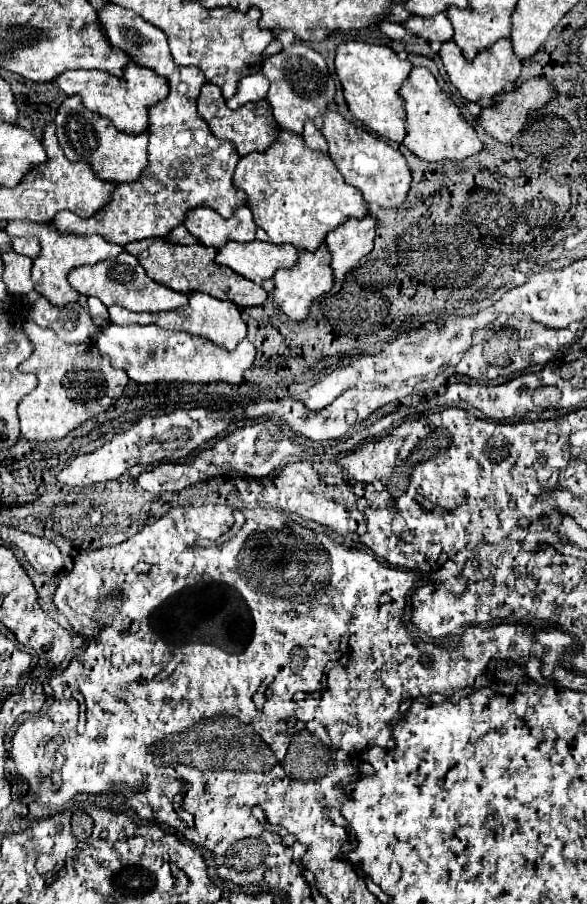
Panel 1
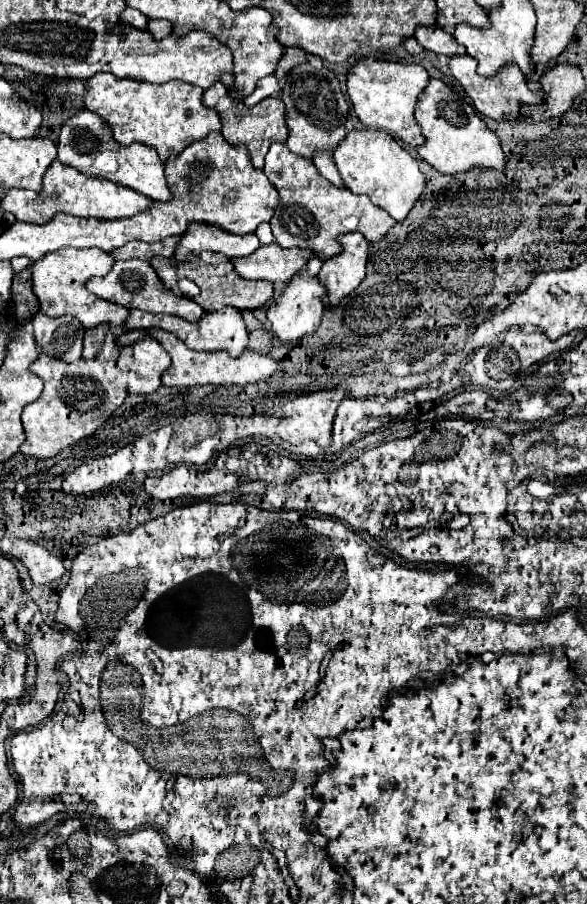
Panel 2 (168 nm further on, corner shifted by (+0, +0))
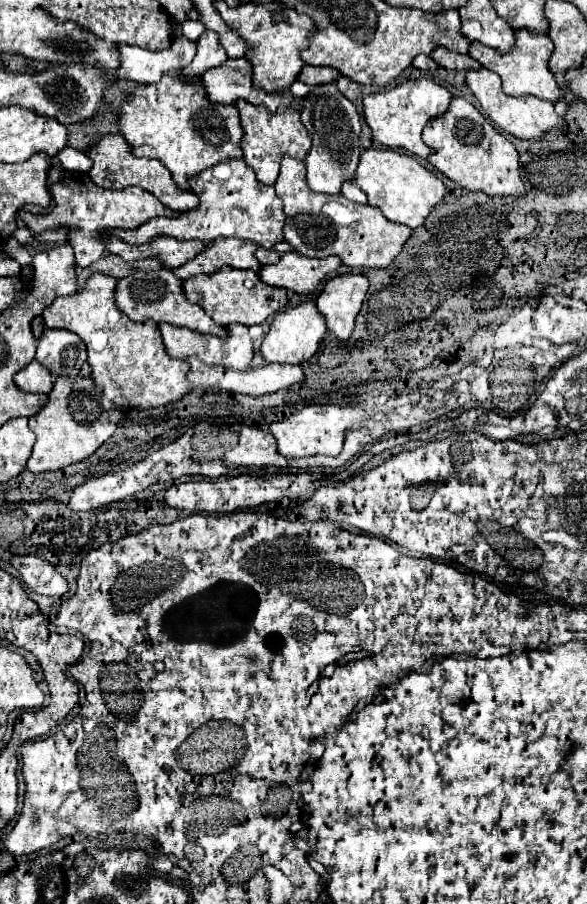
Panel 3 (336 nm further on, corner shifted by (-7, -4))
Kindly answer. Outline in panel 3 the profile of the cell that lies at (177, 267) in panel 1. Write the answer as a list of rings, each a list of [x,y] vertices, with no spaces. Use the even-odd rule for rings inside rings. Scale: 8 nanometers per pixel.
[[[222,269],[220,273],[212,275],[198,275],[192,277],[184,283],[184,293],[186,297],[200,305],[218,325],[232,325],[232,323],[242,323],[242,325],[254,325],[254,323],[264,323],[270,315],[282,311],[288,303],[288,291],[270,287],[260,281],[258,273],[246,271],[246,269]]]

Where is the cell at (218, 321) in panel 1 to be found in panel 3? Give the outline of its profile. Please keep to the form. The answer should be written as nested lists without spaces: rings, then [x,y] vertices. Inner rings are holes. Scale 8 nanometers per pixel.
[[[162,323],[160,329],[162,329],[162,343],[166,347],[166,353],[172,359],[188,359],[194,355],[208,365],[222,365],[222,367],[236,369],[236,371],[246,371],[250,367],[254,351],[252,351],[252,339],[248,335],[246,325],[240,325],[240,323],[228,325],[228,331],[230,331],[228,339],[218,339],[218,337],[204,335],[204,333],[194,333],[190,329],[178,329],[178,327],[166,325],[166,323]]]

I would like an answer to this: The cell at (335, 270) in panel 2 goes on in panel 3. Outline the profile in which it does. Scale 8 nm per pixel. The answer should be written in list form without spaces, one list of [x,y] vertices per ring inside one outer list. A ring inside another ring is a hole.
[[[358,273],[338,275],[330,279],[316,301],[318,311],[326,319],[326,327],[338,341],[348,341],[354,331],[356,315],[368,291],[368,279]]]

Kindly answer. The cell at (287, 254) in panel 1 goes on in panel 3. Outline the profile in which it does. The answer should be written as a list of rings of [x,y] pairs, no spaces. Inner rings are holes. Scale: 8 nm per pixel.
[[[298,251],[284,253],[276,265],[266,265],[258,271],[260,279],[272,287],[282,287],[300,295],[310,295],[320,283],[338,275],[342,261],[338,257],[308,259]]]

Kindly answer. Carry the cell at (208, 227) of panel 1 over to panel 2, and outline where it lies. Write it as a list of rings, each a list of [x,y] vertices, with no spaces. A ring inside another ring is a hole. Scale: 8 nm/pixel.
[[[191,225],[175,251],[175,259],[185,259],[185,255],[191,251],[195,255],[203,251],[215,251],[225,253],[227,257],[245,257],[255,249],[259,249],[259,239],[255,233],[235,235],[219,229],[217,225]]]

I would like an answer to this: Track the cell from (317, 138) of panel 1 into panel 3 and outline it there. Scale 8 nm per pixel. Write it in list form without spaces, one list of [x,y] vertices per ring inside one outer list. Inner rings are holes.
[[[344,183],[342,185],[342,195],[346,197],[346,199],[350,199],[350,201],[354,201],[354,203],[366,203],[366,195],[360,191],[360,187],[356,185],[356,183]]]

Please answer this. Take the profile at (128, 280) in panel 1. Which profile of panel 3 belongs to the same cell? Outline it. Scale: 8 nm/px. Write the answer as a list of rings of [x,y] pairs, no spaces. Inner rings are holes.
[[[170,269],[136,271],[130,277],[124,277],[122,281],[118,281],[118,287],[116,287],[116,305],[132,321],[152,319],[156,323],[170,323],[174,327],[186,327],[190,331],[208,333],[220,339],[226,339],[230,335],[228,329],[222,325],[216,325],[200,305],[194,305],[186,299],[184,289],[182,289],[182,279],[174,277]]]

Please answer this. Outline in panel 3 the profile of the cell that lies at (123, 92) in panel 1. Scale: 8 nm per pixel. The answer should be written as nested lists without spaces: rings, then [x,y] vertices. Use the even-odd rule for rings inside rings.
[[[204,31],[198,41],[196,41],[196,55],[184,69],[172,71],[168,75],[164,75],[158,83],[152,85],[144,85],[138,87],[122,105],[122,115],[120,115],[120,131],[124,135],[124,139],[128,141],[128,145],[132,145],[132,151],[136,157],[148,157],[148,159],[158,159],[170,173],[172,179],[176,181],[178,187],[192,191],[188,181],[198,175],[204,169],[210,169],[222,161],[228,159],[242,159],[242,149],[240,149],[240,139],[244,135],[242,125],[240,125],[240,115],[238,109],[232,105],[220,105],[220,103],[212,103],[200,83],[202,73],[206,73],[208,69],[214,69],[220,65],[220,59],[228,59],[224,49],[218,45],[218,37],[214,35],[214,31]]]

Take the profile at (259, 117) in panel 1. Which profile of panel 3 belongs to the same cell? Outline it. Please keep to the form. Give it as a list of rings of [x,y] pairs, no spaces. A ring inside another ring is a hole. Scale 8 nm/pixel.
[[[238,101],[236,107],[240,109],[242,127],[244,127],[244,139],[242,139],[244,161],[254,169],[260,183],[264,185],[276,183],[280,173],[280,161],[284,155],[290,155],[292,159],[298,159],[298,161],[306,159],[312,139],[300,121],[298,109],[288,107],[288,109],[278,109],[278,113],[268,113],[264,107],[254,107],[246,101]]]

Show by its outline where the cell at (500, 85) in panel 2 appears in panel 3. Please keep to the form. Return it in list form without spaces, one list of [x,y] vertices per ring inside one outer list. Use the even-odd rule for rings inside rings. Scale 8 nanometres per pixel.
[[[478,69],[478,71],[466,71],[466,85],[472,89],[476,99],[480,101],[484,113],[500,127],[504,133],[510,133],[518,139],[542,139],[548,129],[560,129],[564,125],[564,119],[554,111],[554,105],[550,101],[540,101],[536,97],[508,97],[500,87],[500,77],[494,75],[490,69]]]

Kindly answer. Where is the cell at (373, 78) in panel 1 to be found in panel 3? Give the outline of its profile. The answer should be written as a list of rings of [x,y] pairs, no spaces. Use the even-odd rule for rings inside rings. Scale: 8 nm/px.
[[[418,79],[414,83],[400,83],[388,91],[382,93],[372,93],[364,97],[364,119],[372,129],[372,135],[376,141],[380,141],[386,147],[400,147],[416,157],[430,157],[434,149],[424,145],[422,141],[422,129],[426,123],[430,123],[434,117],[442,117],[446,109],[450,107],[452,95],[438,83],[430,79]]]

